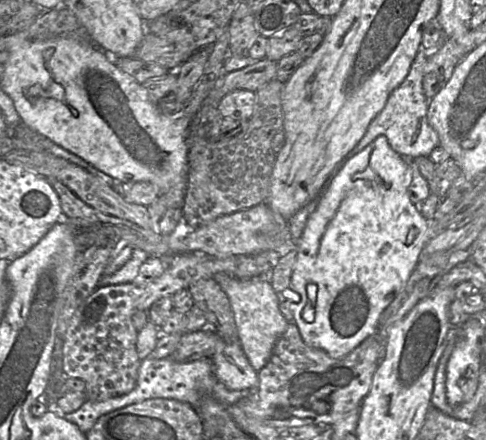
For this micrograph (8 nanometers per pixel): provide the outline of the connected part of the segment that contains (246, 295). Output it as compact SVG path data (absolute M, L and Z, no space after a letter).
M218 273L213 279L227 294L237 327L242 349L257 372L269 361L275 343L287 329L287 320L279 309L278 297L271 283L262 277L237 279L227 273Z

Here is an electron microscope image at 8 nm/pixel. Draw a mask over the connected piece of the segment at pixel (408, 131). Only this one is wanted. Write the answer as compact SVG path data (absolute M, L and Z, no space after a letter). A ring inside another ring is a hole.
M422 44L414 58L404 81L392 91L383 110L370 123L365 135L355 148L337 165L331 176L335 176L341 167L353 156L361 152L372 143L378 136L386 136L391 148L400 156L414 160L417 157L428 157L430 153L439 146L439 137L431 127L427 119L429 101L424 94L422 79L427 56Z

